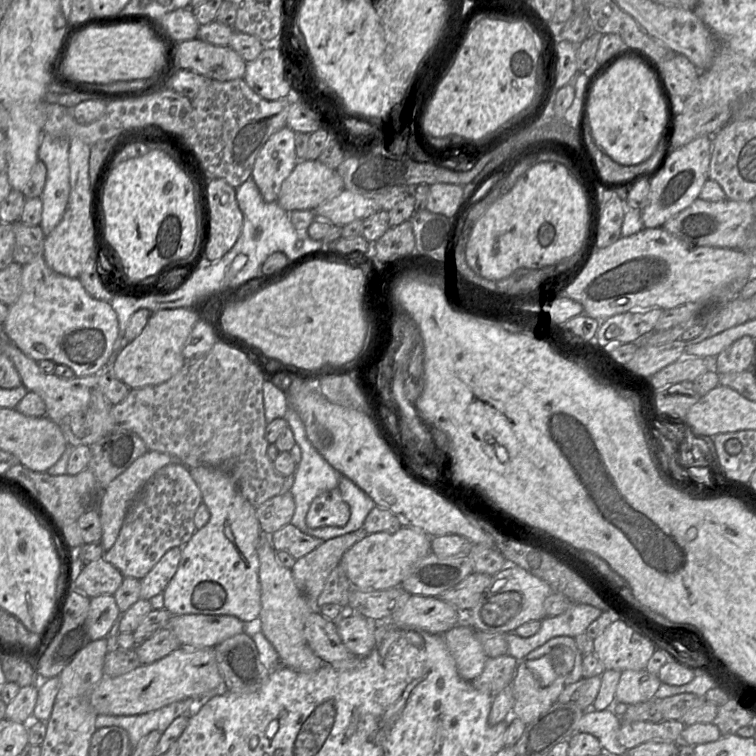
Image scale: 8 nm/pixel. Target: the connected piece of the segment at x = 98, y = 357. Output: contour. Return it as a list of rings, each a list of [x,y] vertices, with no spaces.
[[[43,256],[35,257],[22,266],[21,293],[8,308],[7,318],[2,325],[3,332],[25,355],[37,362],[51,360],[55,364],[66,365],[77,377],[99,374],[115,351],[119,336],[117,314],[110,302],[92,297],[78,278],[69,278],[50,269]]]

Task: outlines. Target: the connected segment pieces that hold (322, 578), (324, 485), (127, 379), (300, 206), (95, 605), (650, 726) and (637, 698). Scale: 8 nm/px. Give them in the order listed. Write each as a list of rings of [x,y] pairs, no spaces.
[[[362,528],[324,541],[316,549],[296,559],[291,568],[294,581],[307,600],[314,605],[325,582],[340,563],[344,553],[368,533]]]
[[[288,407],[284,419],[287,421],[287,425],[291,428],[295,442],[301,450],[301,461],[295,469],[295,480],[290,491],[295,502],[295,511],[290,523],[303,533],[313,536],[313,532],[319,530],[317,528],[309,528],[306,524],[306,515],[310,504],[313,499],[322,492],[336,488],[343,475],[333,468],[312,446],[306,436],[304,424],[293,407]]]
[[[195,306],[192,308],[173,308],[152,312],[144,329],[134,340],[124,345],[118,353],[112,371],[114,376],[130,389],[159,385],[184,366],[186,360],[182,354],[185,341],[194,325],[203,315]]]
[[[318,159],[300,160],[283,181],[276,201],[286,212],[314,210],[343,189],[336,169],[330,169]]]
[[[113,595],[90,598],[87,630],[91,641],[105,638],[121,615]]]
[[[681,720],[622,723],[618,732],[618,741],[627,750],[649,741],[671,741],[678,743],[684,728],[685,725]]]
[[[646,669],[621,671],[615,700],[626,704],[653,700],[660,684],[657,675],[649,673]]]

